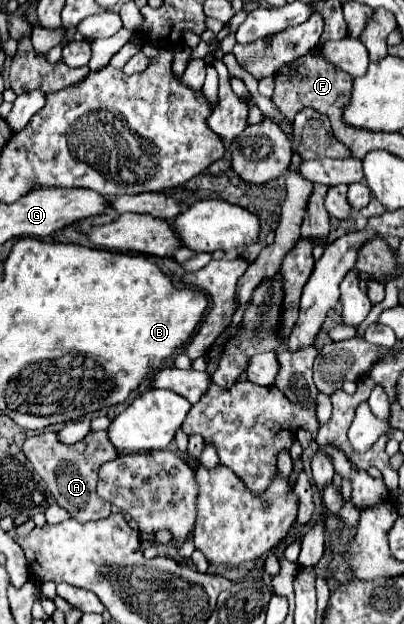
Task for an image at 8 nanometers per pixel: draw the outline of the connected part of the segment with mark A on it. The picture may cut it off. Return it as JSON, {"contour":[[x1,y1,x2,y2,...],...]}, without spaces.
{"contour":[[43,431,39,435,27,437,25,445,23,445,23,453,29,459,29,463,35,467,35,471,41,475,41,479,47,483,47,487,51,489,57,505,61,505,71,519,79,521,79,523,87,523,93,519,101,519,107,517,111,513,111,503,103,501,97,495,97,473,99,467,107,461,111,461,113,457,121,455,109,441,107,431,97,431,97,433,89,433,83,441,67,447,61,445,57,441,57,435,53,431]]}

